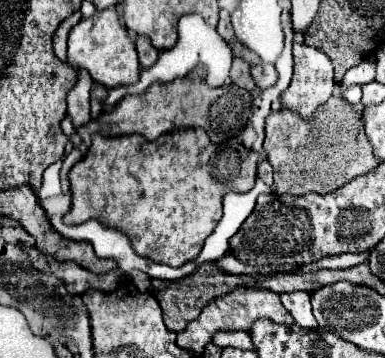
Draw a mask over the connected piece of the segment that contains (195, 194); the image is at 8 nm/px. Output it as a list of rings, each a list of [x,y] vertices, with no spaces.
[[[176,129],[154,141],[146,141],[142,135],[94,135],[86,157],[78,161],[68,175],[72,189],[72,209],[64,215],[64,223],[78,225],[92,217],[102,219],[106,225],[126,233],[138,255],[162,265],[180,267],[200,255],[206,237],[214,231],[222,217],[222,197],[228,191],[244,193],[254,187],[256,165],[256,151],[246,149],[240,141],[216,145],[210,141],[204,129]]]

